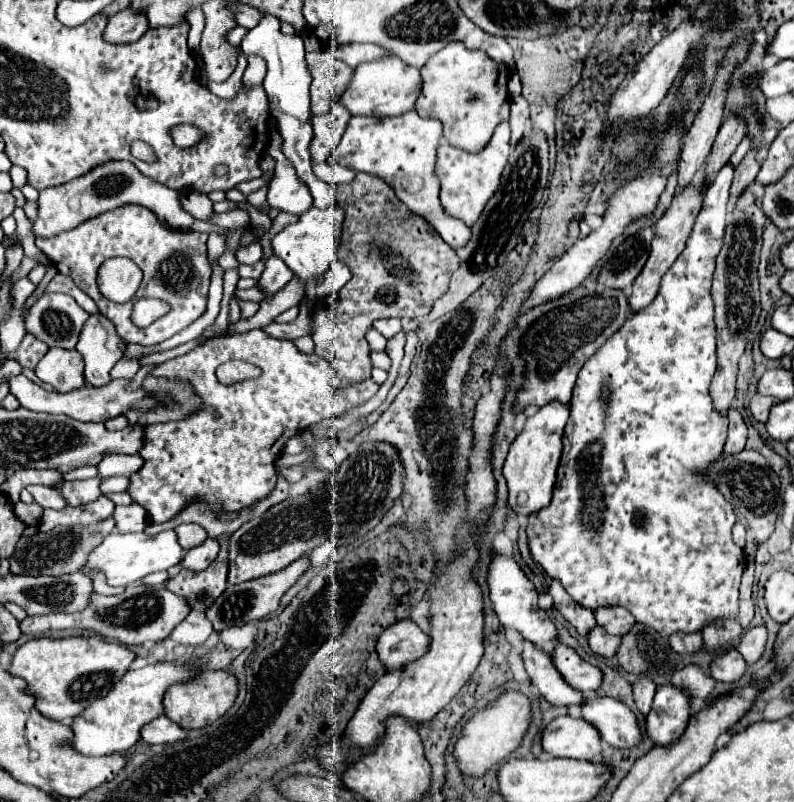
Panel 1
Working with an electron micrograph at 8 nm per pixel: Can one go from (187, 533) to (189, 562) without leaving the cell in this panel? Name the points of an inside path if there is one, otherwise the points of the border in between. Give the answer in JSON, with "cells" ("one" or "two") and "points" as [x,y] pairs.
{"cells":"two","points":[[186,550],[190,548],[195,548],[195,546],[200,546],[200,544],[203,544],[209,537]]}

